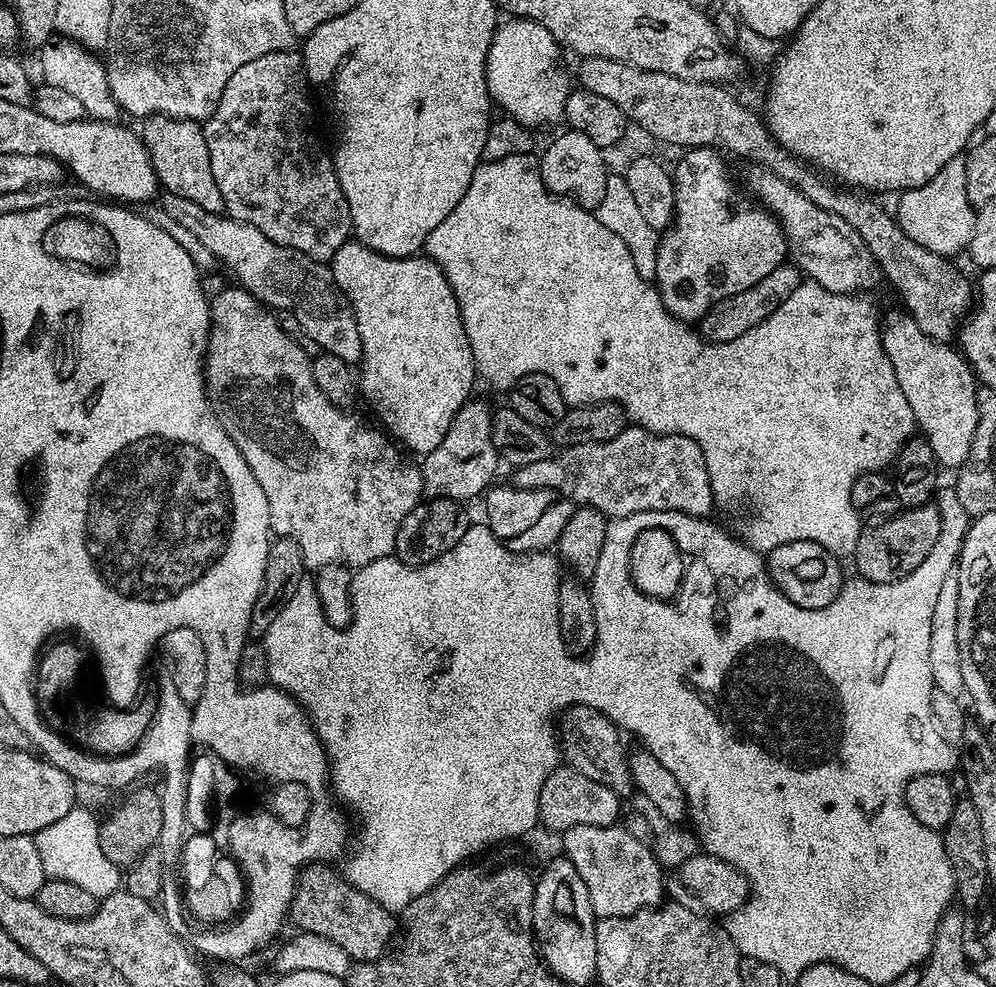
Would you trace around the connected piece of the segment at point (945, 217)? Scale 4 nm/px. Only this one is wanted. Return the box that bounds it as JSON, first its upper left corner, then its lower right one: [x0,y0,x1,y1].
[894,155,976,258]

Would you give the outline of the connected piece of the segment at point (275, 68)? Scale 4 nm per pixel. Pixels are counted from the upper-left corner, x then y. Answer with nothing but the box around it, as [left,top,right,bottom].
[203,50,353,262]

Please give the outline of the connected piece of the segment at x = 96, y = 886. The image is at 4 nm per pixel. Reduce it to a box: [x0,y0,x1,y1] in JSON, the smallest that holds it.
[34,806,122,898]

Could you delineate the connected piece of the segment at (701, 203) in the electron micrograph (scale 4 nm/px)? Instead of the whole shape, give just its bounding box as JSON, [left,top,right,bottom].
[654,146,788,322]

